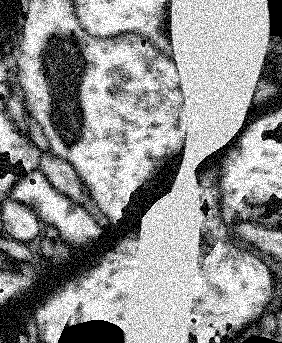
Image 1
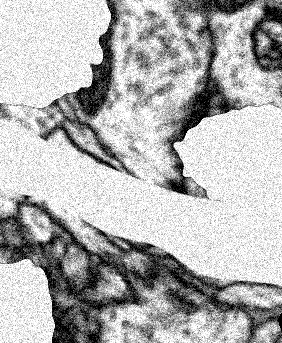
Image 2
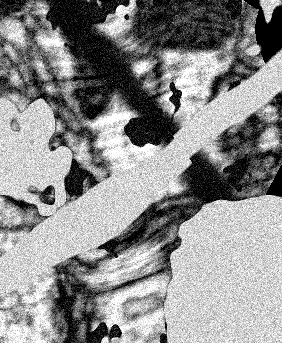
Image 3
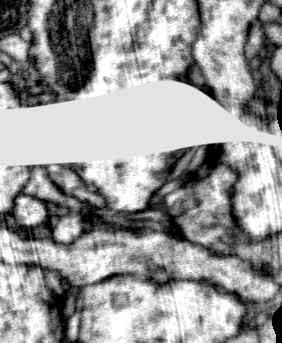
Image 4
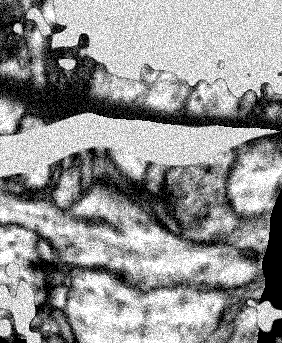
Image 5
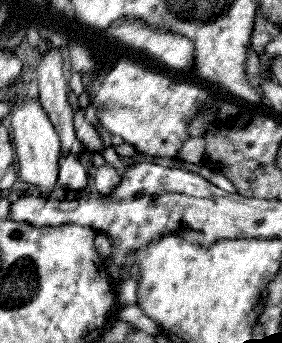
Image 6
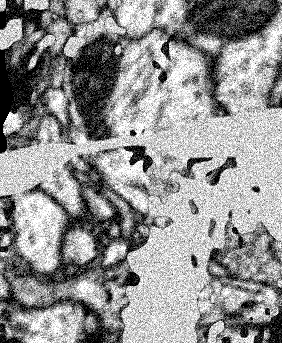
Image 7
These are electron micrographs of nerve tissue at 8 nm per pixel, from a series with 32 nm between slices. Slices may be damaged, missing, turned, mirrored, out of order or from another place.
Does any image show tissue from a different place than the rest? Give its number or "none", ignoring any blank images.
none

